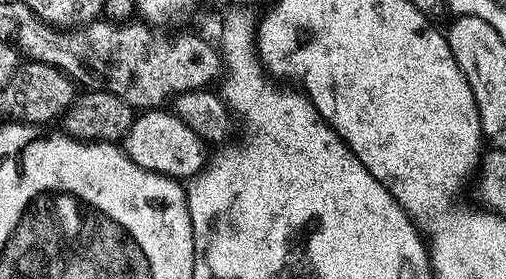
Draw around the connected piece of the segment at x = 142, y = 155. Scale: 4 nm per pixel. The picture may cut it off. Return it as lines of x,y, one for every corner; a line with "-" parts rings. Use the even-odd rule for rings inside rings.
157,108
144,113
135,119
133,126
122,141
122,149
130,160
134,160
134,164
138,164
147,170
153,170
159,174
165,174
167,178
177,180
191,180
205,169
204,149
205,143
194,133
189,126
185,124
175,113
167,114
167,109

